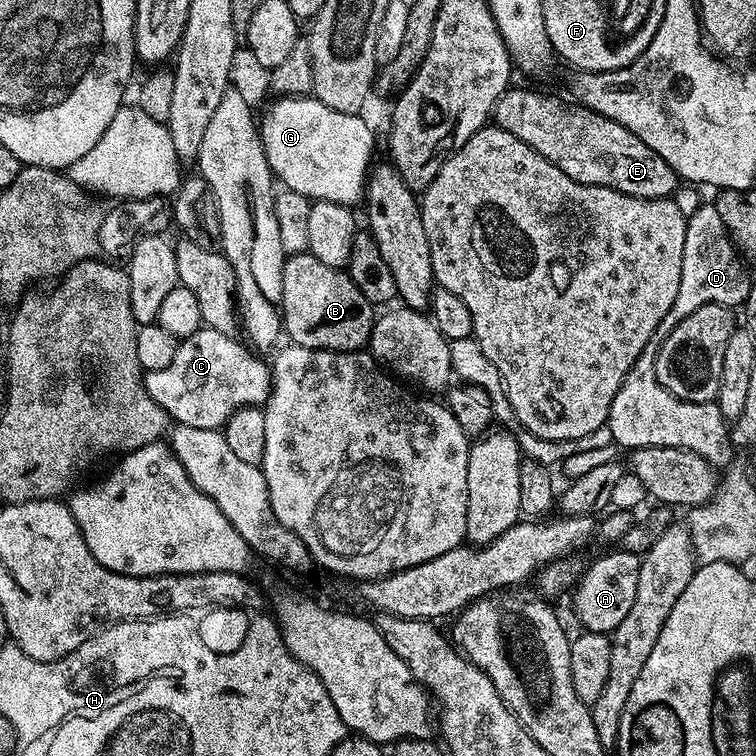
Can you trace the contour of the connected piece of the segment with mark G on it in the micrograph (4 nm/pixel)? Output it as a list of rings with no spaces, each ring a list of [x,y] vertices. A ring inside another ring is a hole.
[[[311,94],[281,95],[265,110],[264,117],[259,117],[258,129],[273,177],[290,191],[309,196],[312,202],[329,200],[356,206],[363,201],[378,137],[357,114],[330,110]]]

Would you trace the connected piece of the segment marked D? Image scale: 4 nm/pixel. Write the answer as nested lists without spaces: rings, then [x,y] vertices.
[[[704,202],[698,210],[689,213],[686,241],[683,246],[682,275],[674,306],[656,327],[656,336],[663,338],[694,312],[704,305],[721,304],[724,307],[738,308],[747,303],[750,290],[754,287],[748,276],[749,269],[741,258],[731,236],[725,230],[725,223],[715,203]]]

